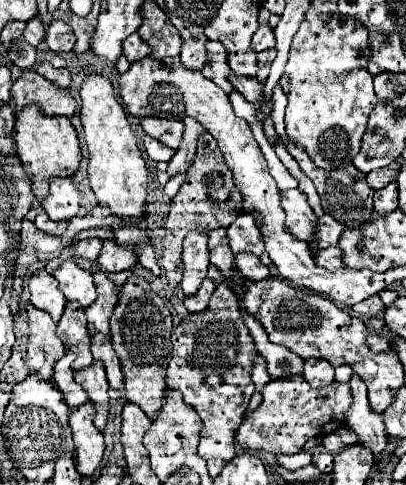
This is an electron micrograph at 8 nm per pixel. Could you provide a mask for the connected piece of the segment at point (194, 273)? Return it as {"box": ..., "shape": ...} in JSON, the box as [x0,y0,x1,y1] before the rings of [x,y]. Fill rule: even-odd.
{"box":[181,231,209,295],"shape":[[[191,231],[183,241],[183,265],[185,273],[181,279],[183,293],[195,295],[201,287],[201,281],[209,269],[209,247],[207,247],[207,233]]]}

